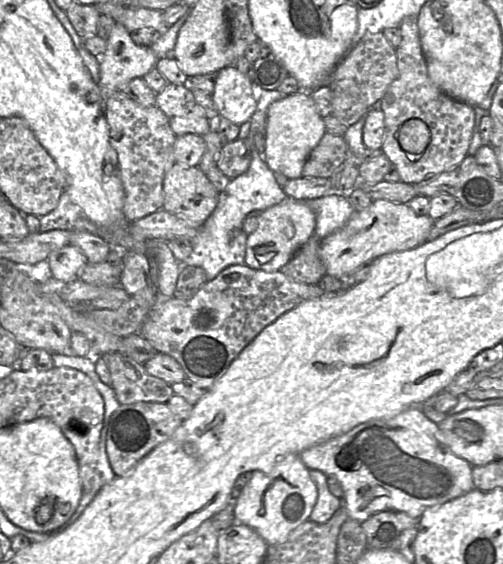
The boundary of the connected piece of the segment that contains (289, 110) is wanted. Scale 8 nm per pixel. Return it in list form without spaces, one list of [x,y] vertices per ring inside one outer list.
[[[298,91],[294,94],[271,103],[266,116],[266,163],[274,173],[281,173],[288,179],[298,179],[302,177],[303,167],[311,151],[319,144],[326,133],[326,127],[322,116],[314,100],[310,96],[311,92]]]

